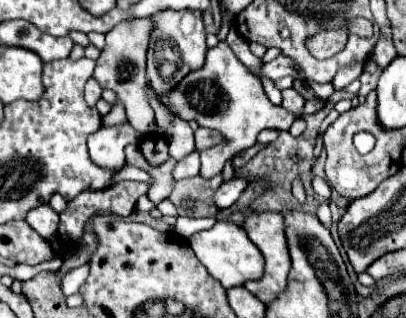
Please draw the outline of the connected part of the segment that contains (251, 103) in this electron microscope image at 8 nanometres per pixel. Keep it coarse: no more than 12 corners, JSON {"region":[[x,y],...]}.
{"region":[[225,41],[167,93],[183,121],[221,133],[199,151],[201,177],[289,129]]}

